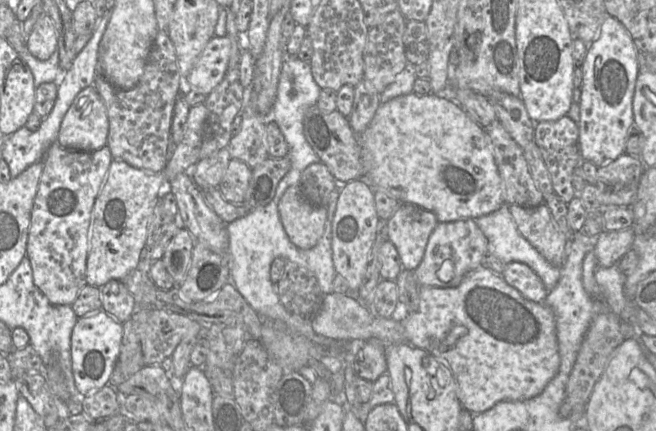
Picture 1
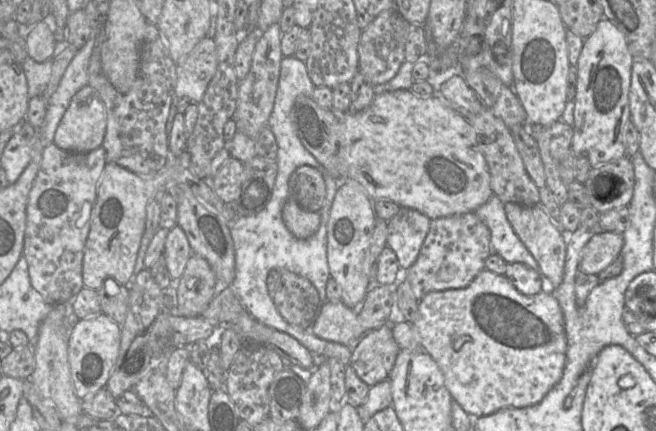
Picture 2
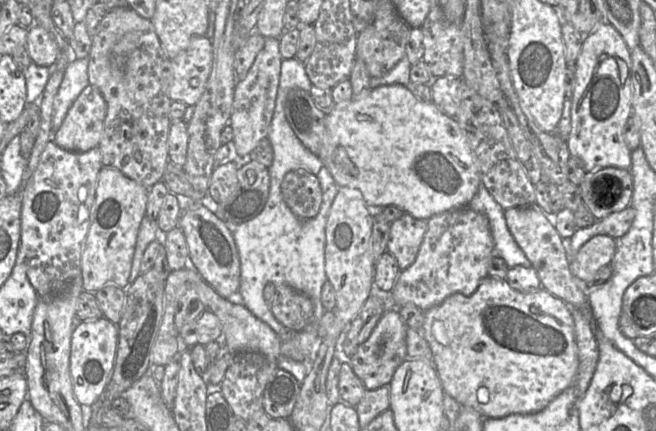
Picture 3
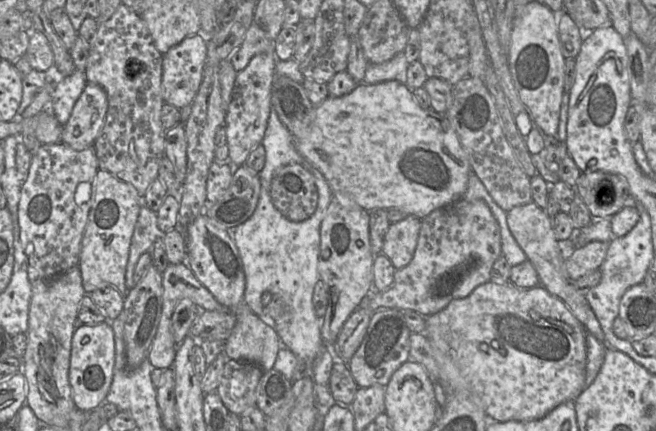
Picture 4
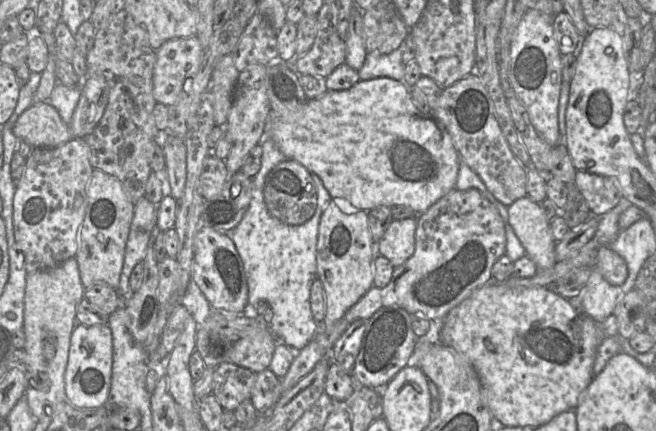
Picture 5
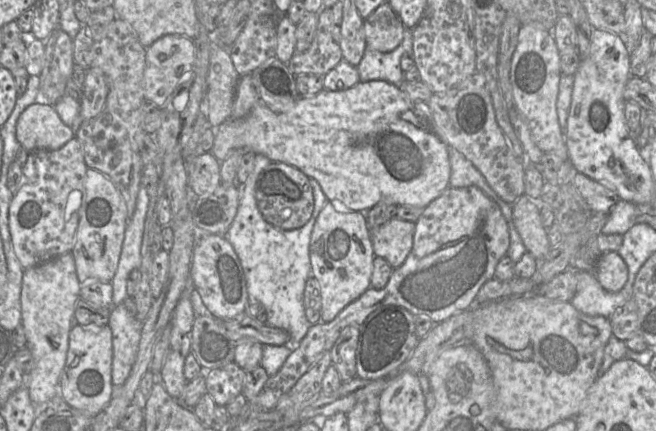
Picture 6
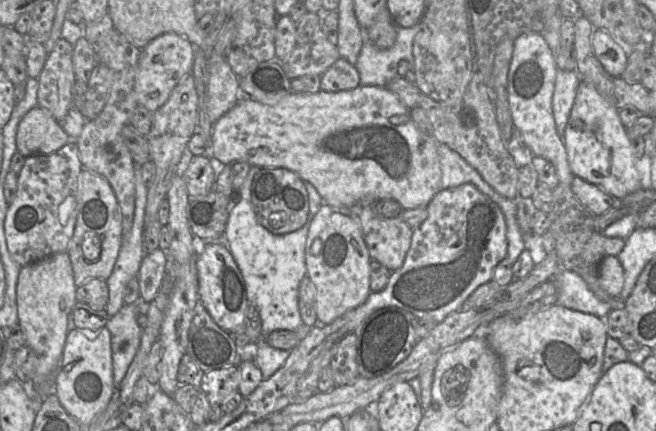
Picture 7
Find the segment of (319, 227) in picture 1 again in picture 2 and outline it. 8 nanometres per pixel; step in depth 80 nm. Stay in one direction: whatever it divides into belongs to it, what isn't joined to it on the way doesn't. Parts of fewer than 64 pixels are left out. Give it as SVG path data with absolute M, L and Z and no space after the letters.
M292 197L283 206L282 219L289 232L298 239L311 237L320 225L320 214L304 210Z

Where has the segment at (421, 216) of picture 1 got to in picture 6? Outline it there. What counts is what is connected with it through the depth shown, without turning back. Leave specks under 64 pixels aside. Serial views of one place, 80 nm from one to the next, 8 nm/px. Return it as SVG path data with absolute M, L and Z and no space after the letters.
M398 218L389 220L378 228L371 229L373 252L393 268L399 268L410 254L416 224Z

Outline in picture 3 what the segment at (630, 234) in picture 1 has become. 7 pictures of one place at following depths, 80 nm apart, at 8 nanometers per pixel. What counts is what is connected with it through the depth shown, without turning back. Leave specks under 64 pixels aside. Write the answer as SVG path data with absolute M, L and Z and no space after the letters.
M607 234L597 235L588 240L578 251L574 259L570 259L570 270L574 277L590 282L598 271L610 265L616 251L616 240Z

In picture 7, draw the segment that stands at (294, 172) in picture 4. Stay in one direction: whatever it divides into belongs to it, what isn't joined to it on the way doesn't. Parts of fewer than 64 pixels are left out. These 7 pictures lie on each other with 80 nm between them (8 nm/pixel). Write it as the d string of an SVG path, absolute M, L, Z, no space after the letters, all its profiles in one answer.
M261 168L250 188L251 203L258 222L276 235L294 232L304 226L309 214L309 198L304 181L285 168Z

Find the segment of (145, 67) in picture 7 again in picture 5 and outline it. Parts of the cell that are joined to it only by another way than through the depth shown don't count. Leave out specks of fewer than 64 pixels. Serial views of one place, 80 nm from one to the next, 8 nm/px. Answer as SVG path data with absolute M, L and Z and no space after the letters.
M198 37L173 38L156 50L153 96L157 103L173 106L187 78L199 70L204 54Z

